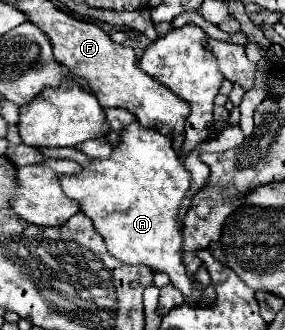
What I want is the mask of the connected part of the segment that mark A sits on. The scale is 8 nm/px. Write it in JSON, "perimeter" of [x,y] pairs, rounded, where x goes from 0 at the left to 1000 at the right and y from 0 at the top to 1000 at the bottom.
{"perimeter":[[[467,370],[432,388],[418,430],[375,485],[319,485],[277,527],[214,527],[221,582],[263,606],[368,727],[375,764],[439,800],[509,800],[579,824],[649,903],[698,915],[712,873],[649,824],[635,794],[642,703],[621,679],[628,618],[663,570],[670,527],[600,448],[600,412],[516,394]]]}

